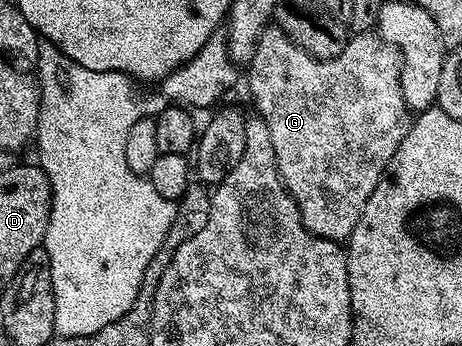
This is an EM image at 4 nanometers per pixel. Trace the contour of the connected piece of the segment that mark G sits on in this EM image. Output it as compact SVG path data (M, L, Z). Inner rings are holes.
M269 26L258 38L254 58L246 66L248 92L256 103L255 115L270 130L274 158L280 180L292 195L306 230L314 236L337 242L352 235L374 186L382 178L385 166L394 158L394 150L406 138L413 117L402 98L400 52L376 34L356 34L338 54L338 58L319 60L302 50L281 28Z

